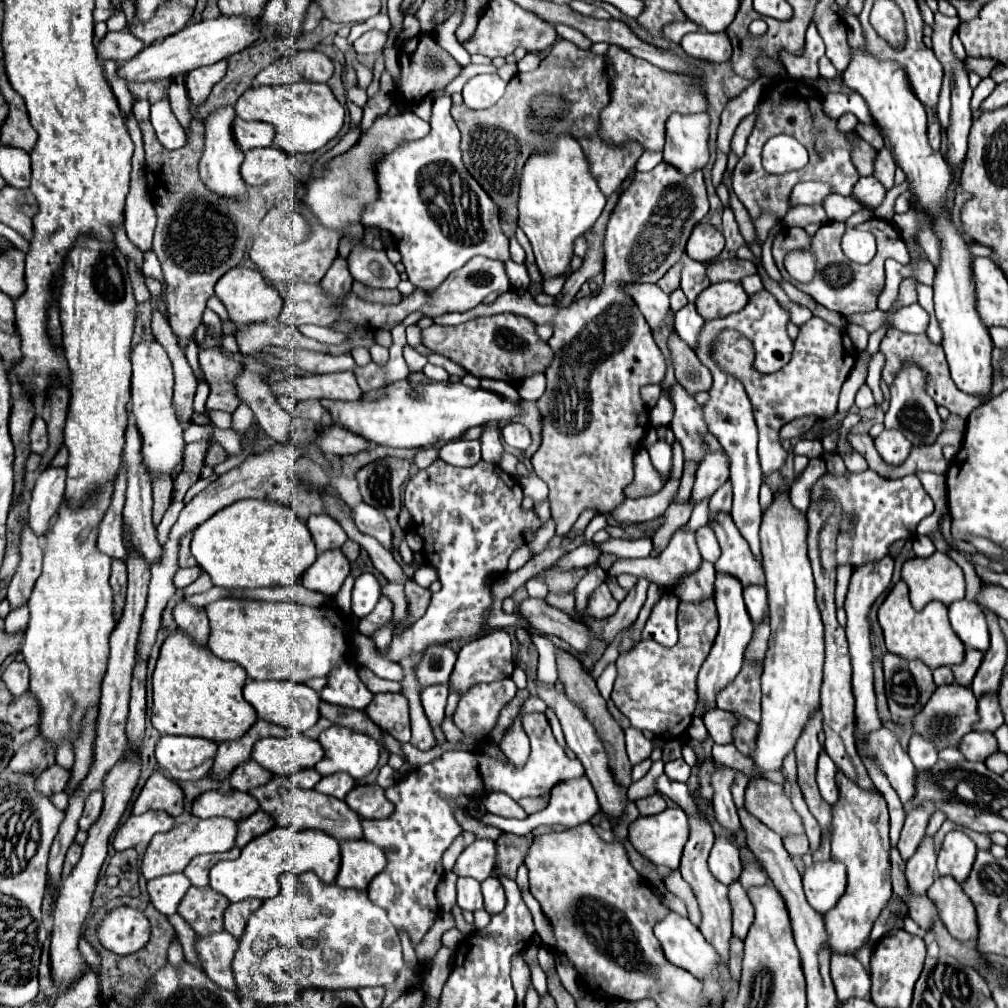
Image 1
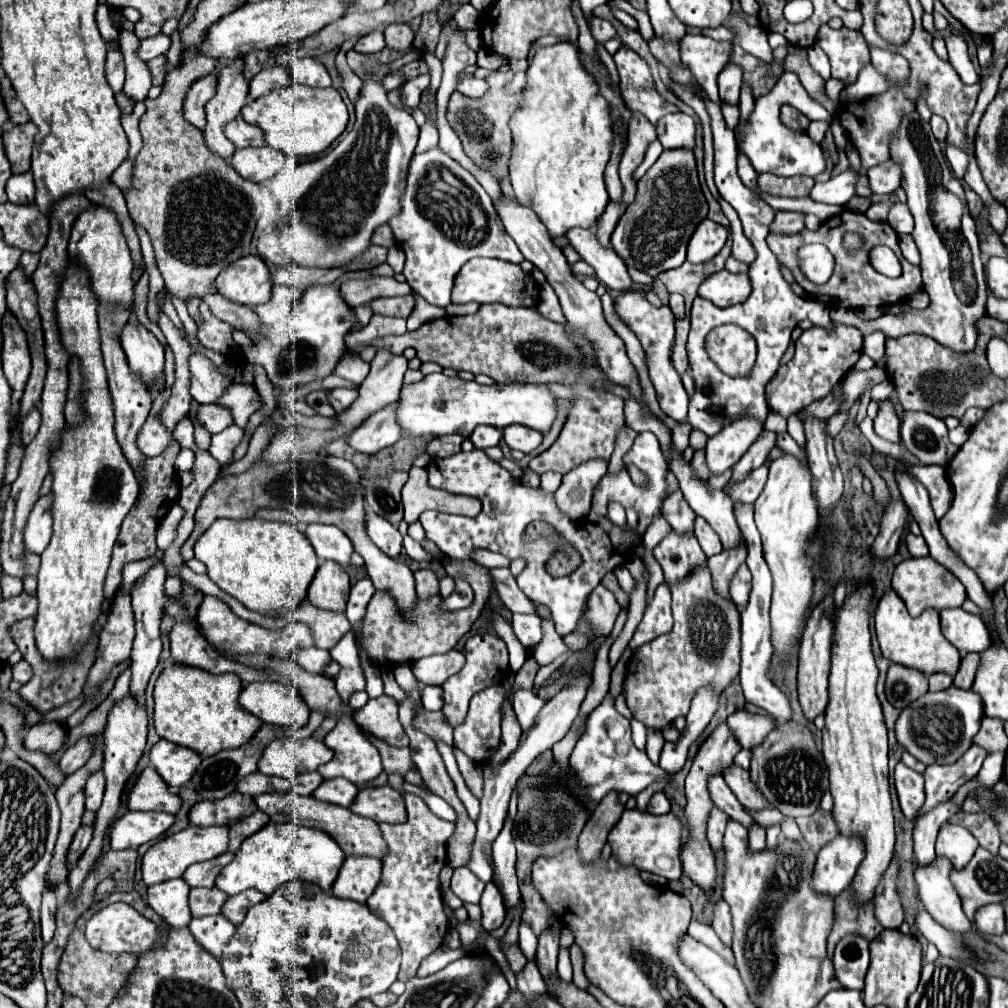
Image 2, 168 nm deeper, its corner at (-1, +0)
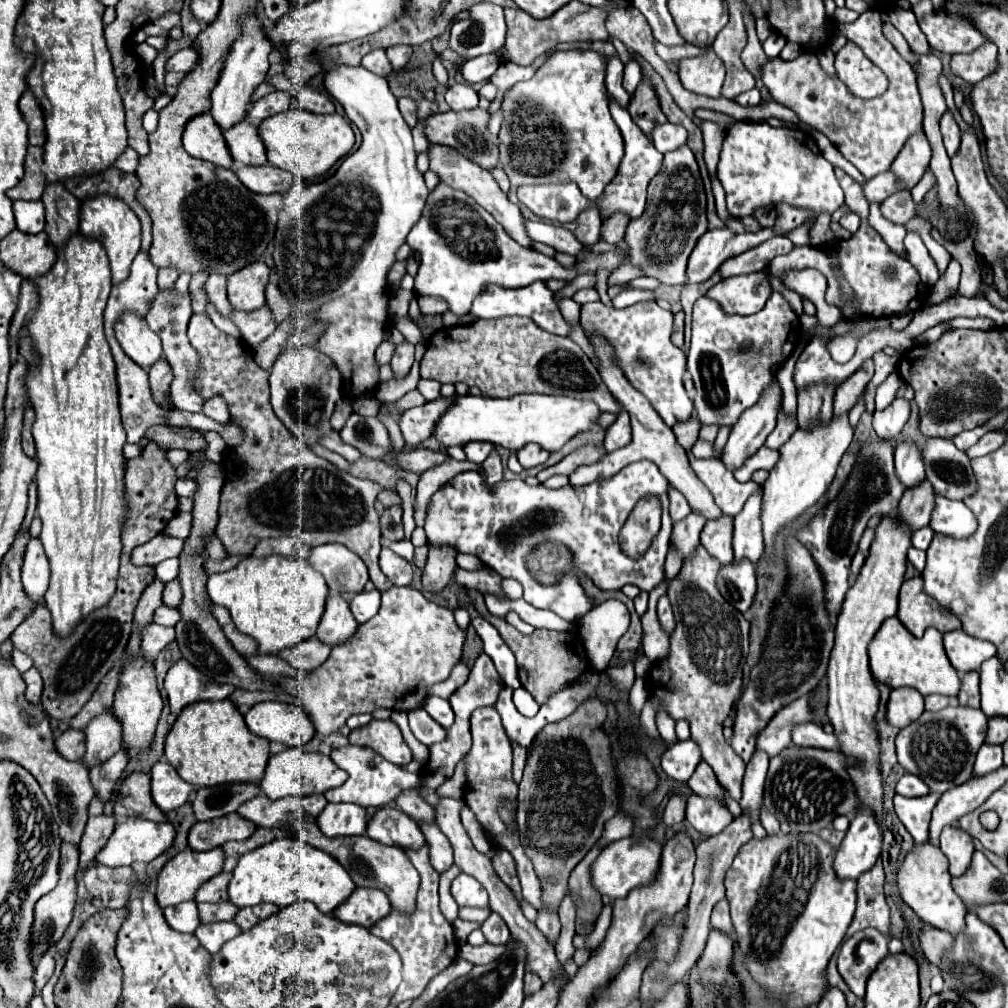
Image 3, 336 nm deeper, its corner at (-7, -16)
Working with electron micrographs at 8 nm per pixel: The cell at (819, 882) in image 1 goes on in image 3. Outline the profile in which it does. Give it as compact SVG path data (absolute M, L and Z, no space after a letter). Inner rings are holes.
M858 810L842 846L836 852L834 870L840 878L858 878L862 872L870 870L880 856L882 848L882 828L872 810Z

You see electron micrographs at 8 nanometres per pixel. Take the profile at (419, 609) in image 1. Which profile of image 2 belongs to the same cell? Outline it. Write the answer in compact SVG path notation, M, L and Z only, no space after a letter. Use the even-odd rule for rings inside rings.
M418 570L414 572L416 578L416 592L420 600L428 600L428 596L438 594L438 578L432 570Z

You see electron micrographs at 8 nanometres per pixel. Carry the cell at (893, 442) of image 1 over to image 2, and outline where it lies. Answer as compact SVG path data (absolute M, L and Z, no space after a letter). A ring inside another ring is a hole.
M890 400L880 402L880 410L874 420L874 432L884 440L900 444L900 420L898 420Z

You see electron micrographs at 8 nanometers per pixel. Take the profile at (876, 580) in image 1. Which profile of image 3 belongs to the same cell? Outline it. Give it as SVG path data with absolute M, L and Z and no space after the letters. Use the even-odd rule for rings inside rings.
M924 480L920 488L910 488L904 492L898 506L898 516L910 528L910 532L916 532L918 528L930 522L932 496L934 496L934 488L932 484L928 484L928 480Z

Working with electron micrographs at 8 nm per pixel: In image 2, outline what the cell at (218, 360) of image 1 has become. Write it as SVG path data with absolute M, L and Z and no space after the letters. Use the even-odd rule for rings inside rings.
M222 404L200 406L198 408L198 418L208 428L210 434L218 434L218 432L222 432L226 426L230 426L234 422L230 408L222 406Z

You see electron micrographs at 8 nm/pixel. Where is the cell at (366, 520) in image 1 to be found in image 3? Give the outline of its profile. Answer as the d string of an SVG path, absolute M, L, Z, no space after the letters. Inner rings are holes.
M382 548L380 552L380 568L394 586L410 586L414 578L414 566L388 548Z

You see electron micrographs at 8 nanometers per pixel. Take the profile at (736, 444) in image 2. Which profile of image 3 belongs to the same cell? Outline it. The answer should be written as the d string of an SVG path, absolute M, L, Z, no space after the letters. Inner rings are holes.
M776 382L772 384L772 388L768 388L768 396L764 396L760 404L754 404L752 408L744 410L744 416L740 416L740 420L734 424L722 452L722 462L730 472L740 468L744 460L766 442L766 436L776 426L780 406L782 406L782 388Z

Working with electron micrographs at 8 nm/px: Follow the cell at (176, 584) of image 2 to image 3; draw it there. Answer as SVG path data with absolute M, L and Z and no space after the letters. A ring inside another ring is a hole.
M160 606L154 612L154 622L156 624L162 624L162 626L176 626L180 622L180 610L178 608Z

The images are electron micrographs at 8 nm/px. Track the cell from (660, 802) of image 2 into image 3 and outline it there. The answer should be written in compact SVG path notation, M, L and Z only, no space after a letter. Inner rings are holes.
M672 794L668 800L668 806L662 814L662 820L666 824L674 824L674 822L682 822L686 816L686 798L680 794Z

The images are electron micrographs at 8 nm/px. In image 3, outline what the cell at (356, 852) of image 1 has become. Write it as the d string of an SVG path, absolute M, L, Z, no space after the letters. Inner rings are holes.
M356 888L332 914L338 916L340 922L372 928L372 924L388 916L388 910L392 910L392 906L384 892L378 892L376 888Z

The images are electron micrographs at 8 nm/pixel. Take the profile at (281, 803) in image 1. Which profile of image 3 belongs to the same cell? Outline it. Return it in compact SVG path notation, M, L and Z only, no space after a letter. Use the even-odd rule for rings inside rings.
M305 818L303 824L306 830L312 832L312 844L315 848L328 852L332 858L336 858L352 876L354 884L358 888L378 888L386 892L390 904L398 912L414 912L416 910L416 892L420 888L420 876L412 862L408 860L406 852L394 846L380 844L368 836L342 836L342 838L328 838L322 834L312 818Z

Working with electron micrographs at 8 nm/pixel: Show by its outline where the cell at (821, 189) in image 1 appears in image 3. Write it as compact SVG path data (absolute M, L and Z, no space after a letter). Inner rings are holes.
M882 172L878 176L874 176L872 180L868 180L864 186L862 186L868 202L876 200L876 202L882 202L886 200L888 196L892 196L894 192L900 190L900 184L896 184L896 176L892 176L892 172Z

